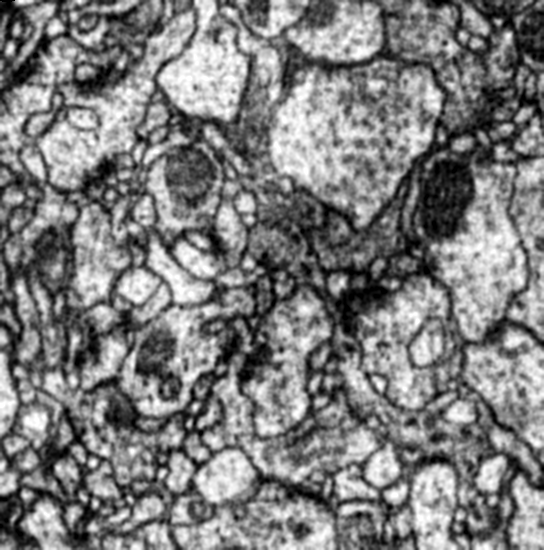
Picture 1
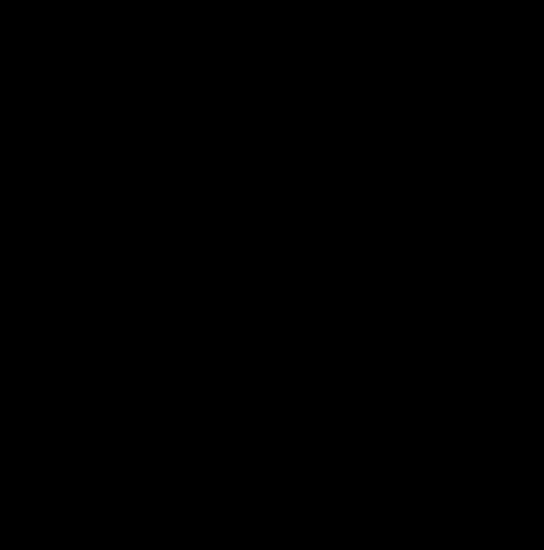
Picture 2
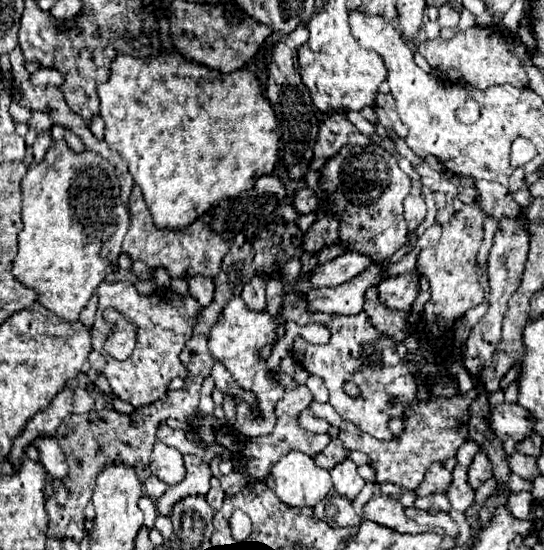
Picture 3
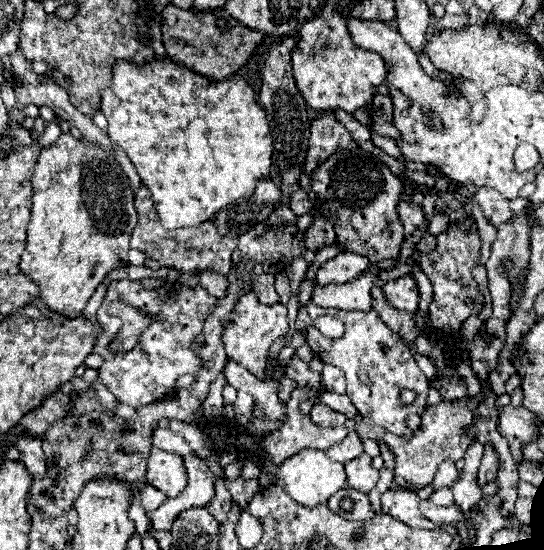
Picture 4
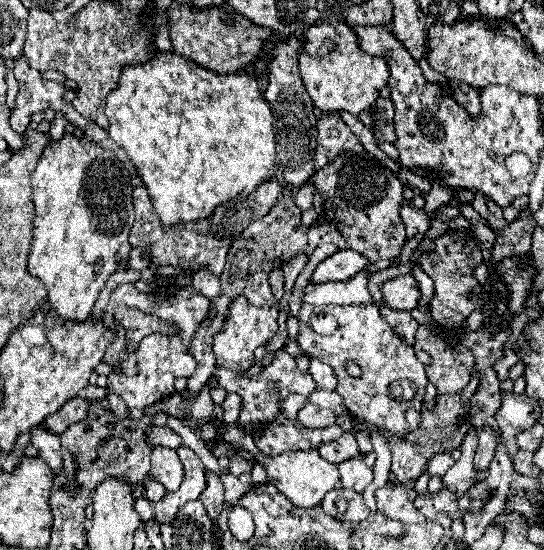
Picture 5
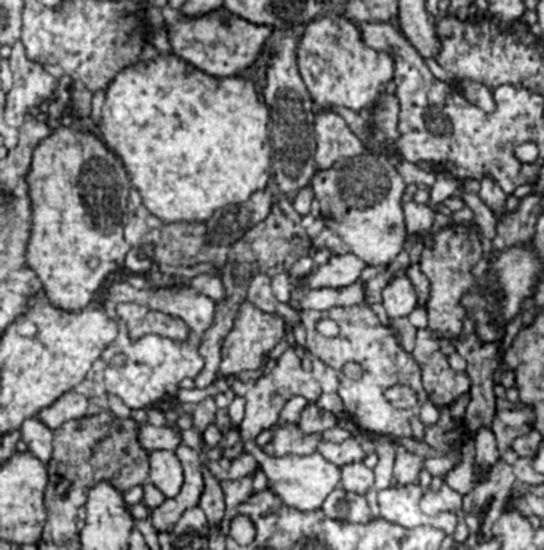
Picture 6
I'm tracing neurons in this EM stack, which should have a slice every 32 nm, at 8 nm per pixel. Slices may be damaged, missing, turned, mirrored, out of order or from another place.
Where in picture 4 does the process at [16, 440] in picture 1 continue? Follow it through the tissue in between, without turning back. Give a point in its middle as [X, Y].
[535, 452]

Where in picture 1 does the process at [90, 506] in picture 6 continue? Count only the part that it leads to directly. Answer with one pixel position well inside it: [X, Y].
[432, 498]

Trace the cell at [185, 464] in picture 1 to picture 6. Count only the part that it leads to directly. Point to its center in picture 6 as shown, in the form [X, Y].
[356, 478]

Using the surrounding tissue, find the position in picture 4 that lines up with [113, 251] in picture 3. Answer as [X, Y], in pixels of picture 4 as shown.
[122, 247]

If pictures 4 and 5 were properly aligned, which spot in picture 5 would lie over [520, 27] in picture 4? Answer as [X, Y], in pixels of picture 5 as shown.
[507, 23]

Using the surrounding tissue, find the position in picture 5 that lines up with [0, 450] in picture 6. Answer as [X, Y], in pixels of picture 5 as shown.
[9, 453]

